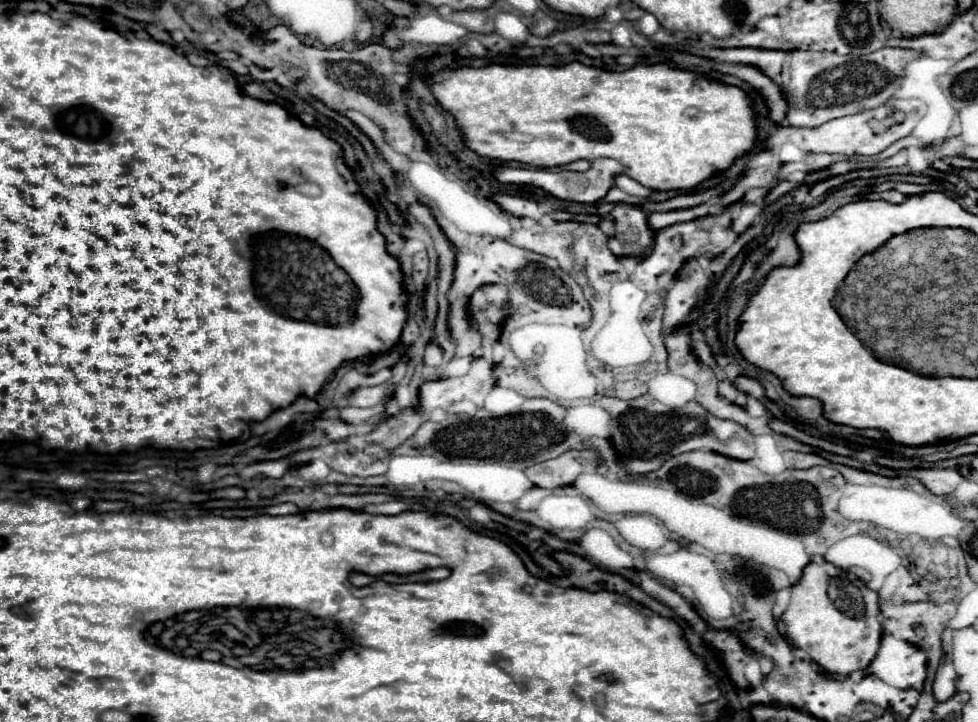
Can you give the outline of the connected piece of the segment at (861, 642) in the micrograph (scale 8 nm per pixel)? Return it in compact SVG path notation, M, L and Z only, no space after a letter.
M811 561L805 567L799 585L791 587L791 601L783 613L787 623L787 637L795 647L809 653L831 675L849 675L853 671L867 669L879 649L883 627L879 623L877 593L865 585L847 583L831 587L831 577L845 577L841 569L827 561Z

